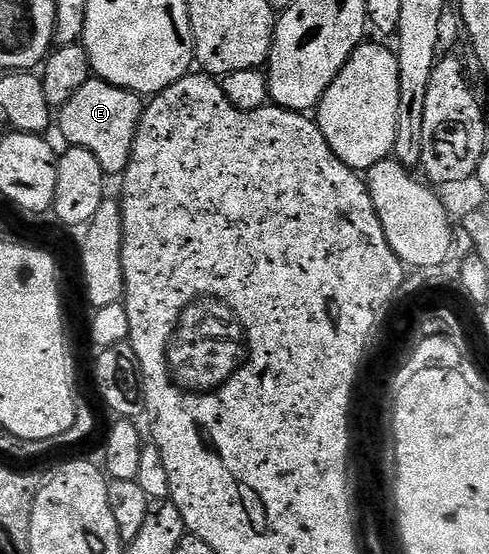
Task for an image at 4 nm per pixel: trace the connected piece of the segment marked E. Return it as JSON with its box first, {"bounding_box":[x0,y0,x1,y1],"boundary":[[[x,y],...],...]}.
{"bounding_box":[60,79,144,175],"boundary":[[[91,79],[76,91],[74,98],[60,111],[62,133],[70,140],[71,146],[92,151],[107,175],[125,174],[138,135],[138,122],[142,119],[144,101],[137,93],[117,89],[107,81]]]}

